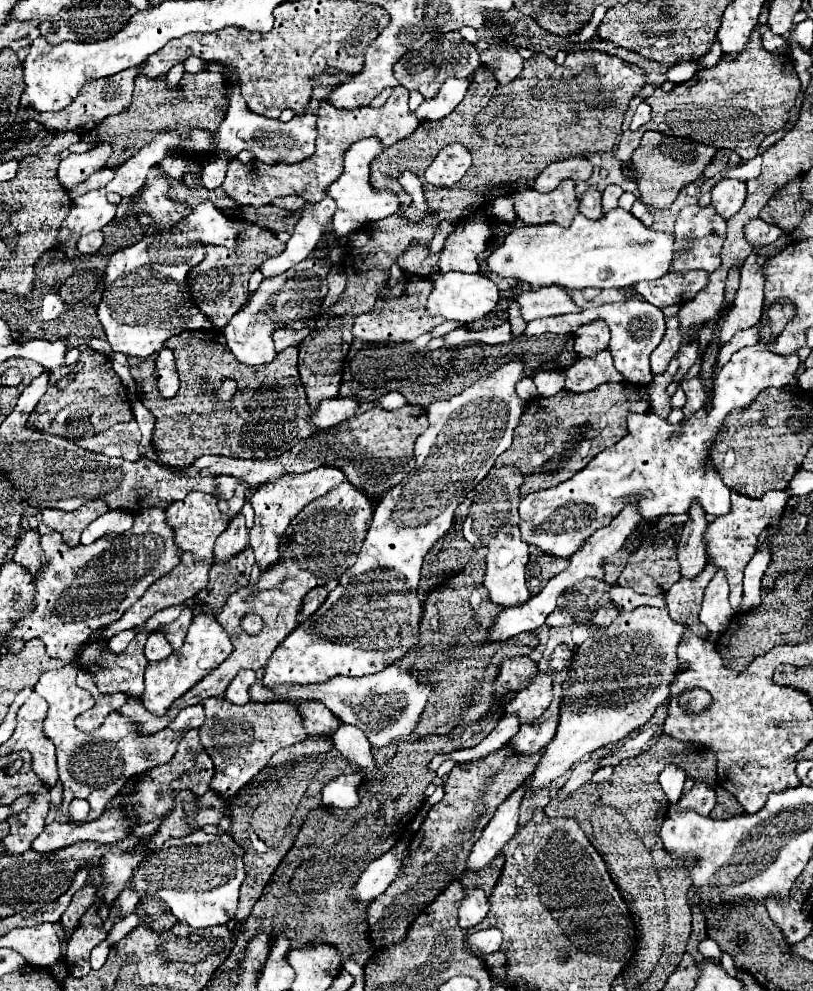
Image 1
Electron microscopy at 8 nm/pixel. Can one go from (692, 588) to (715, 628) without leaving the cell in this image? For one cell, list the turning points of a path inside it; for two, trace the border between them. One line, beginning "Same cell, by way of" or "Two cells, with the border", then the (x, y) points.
Two cells, with the border (707, 638), (708, 628), (699, 620), (699, 612), (706, 587), (714, 578), (715, 572), (718, 569)

